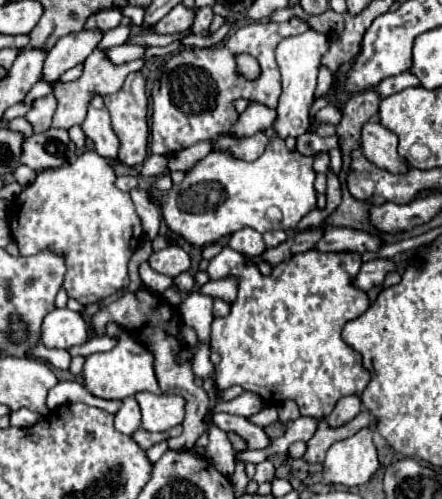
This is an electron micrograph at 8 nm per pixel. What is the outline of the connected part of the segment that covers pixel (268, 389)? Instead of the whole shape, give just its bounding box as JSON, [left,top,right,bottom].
[207,247,369,417]

